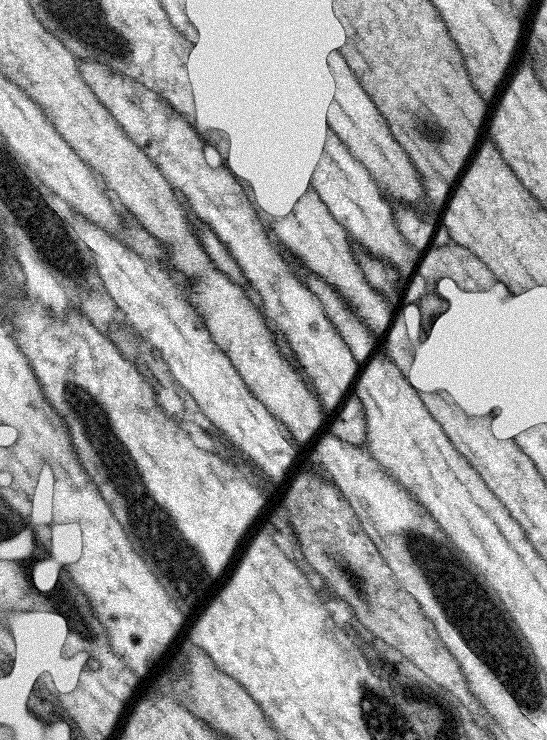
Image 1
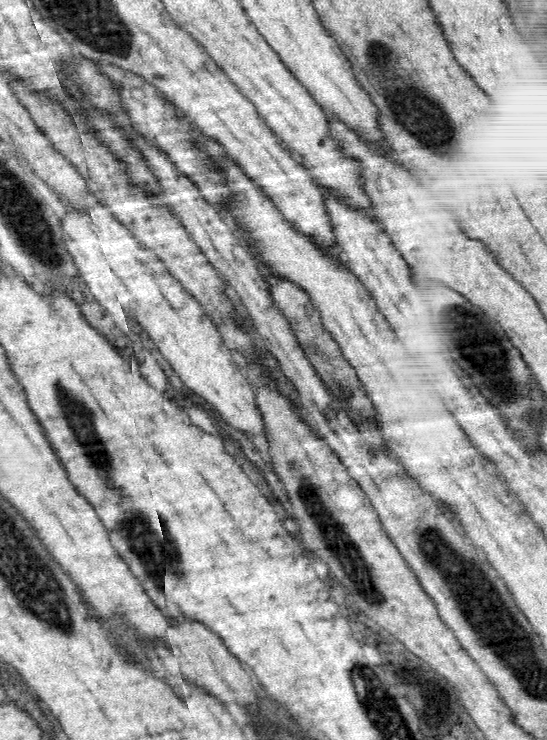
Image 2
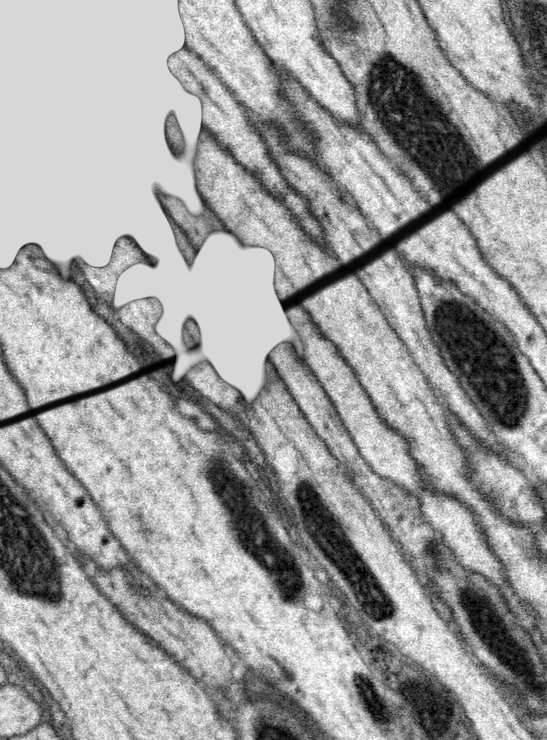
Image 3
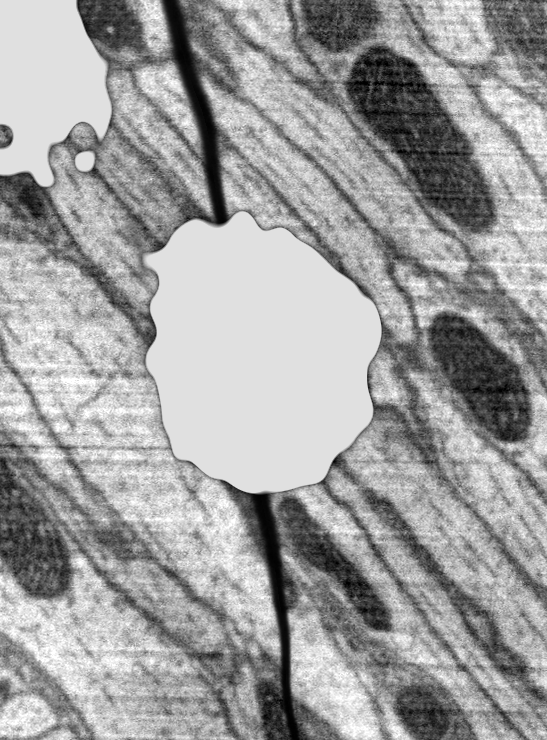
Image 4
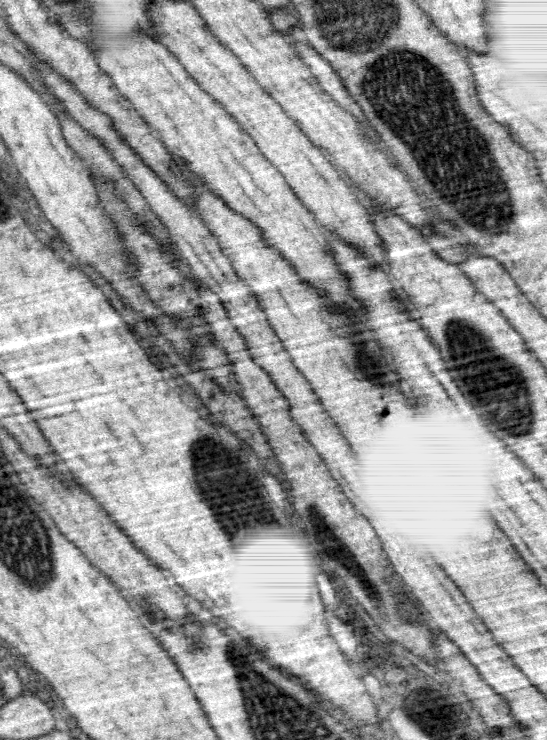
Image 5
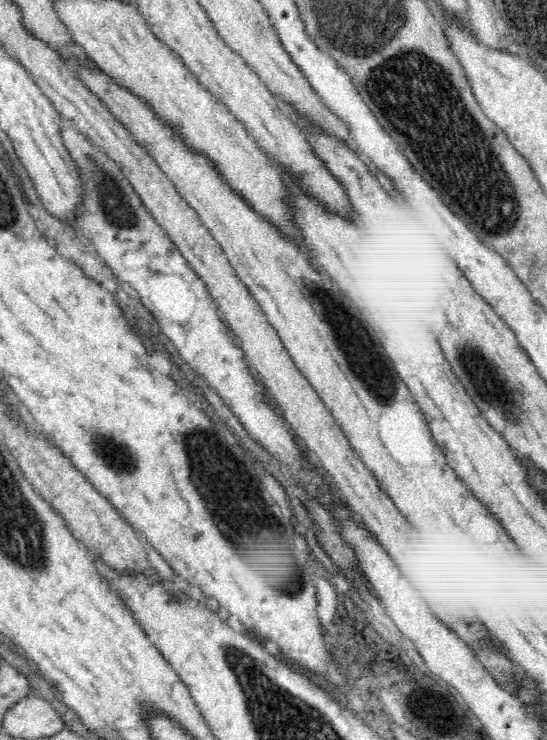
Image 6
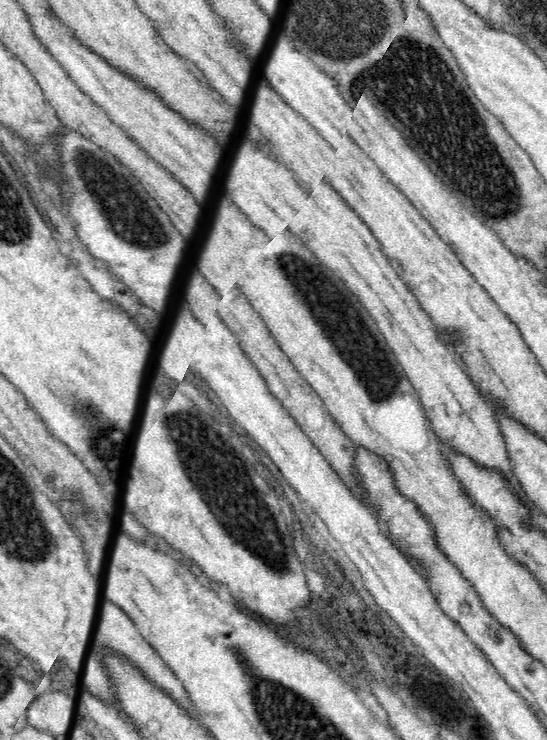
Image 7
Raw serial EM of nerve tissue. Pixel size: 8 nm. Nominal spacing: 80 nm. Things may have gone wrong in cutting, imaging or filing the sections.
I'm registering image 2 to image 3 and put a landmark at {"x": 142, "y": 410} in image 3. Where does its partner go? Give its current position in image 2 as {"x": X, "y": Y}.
{"x": 145, "y": 407}

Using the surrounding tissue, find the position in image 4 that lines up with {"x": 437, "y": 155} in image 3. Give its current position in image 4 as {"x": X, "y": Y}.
{"x": 419, "y": 142}

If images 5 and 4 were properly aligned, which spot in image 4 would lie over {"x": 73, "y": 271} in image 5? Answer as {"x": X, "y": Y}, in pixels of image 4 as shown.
{"x": 85, "y": 269}

